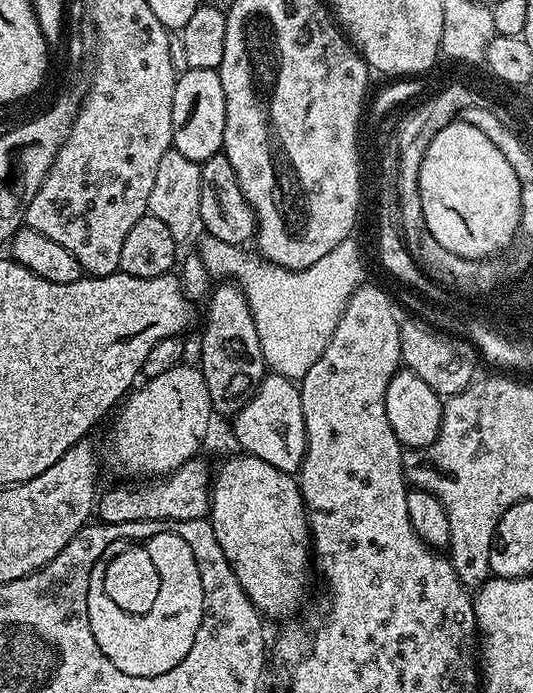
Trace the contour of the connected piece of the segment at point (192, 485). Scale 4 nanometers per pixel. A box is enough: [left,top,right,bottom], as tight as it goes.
[98,458,213,524]

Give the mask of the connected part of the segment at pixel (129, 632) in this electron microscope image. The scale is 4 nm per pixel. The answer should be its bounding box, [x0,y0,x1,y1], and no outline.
[86,536,204,676]

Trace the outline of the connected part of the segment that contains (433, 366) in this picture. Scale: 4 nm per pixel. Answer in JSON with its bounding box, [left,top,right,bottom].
[400,318,478,398]

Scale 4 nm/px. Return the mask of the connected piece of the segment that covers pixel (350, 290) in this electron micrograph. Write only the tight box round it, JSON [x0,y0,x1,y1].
[195,234,365,382]

